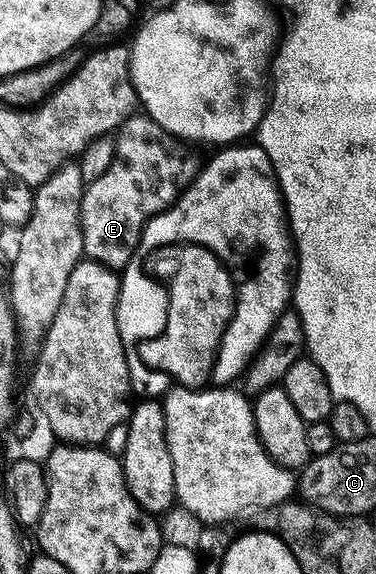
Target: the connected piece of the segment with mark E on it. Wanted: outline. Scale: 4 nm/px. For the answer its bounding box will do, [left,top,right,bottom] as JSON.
[79,114,197,270]

